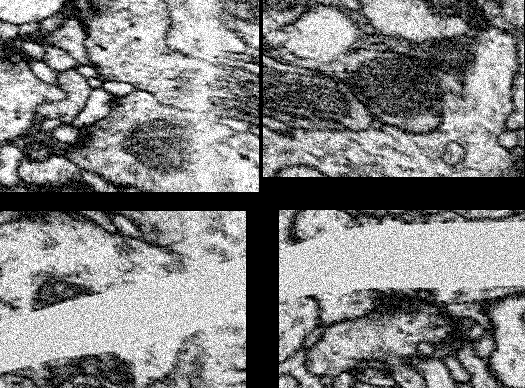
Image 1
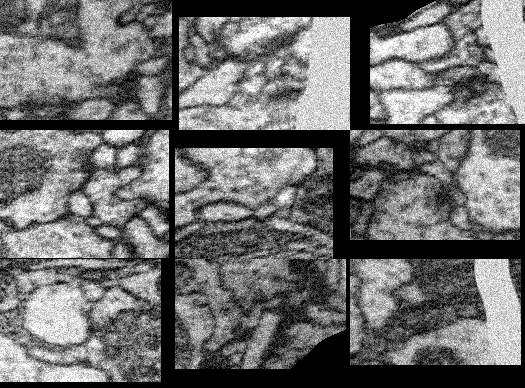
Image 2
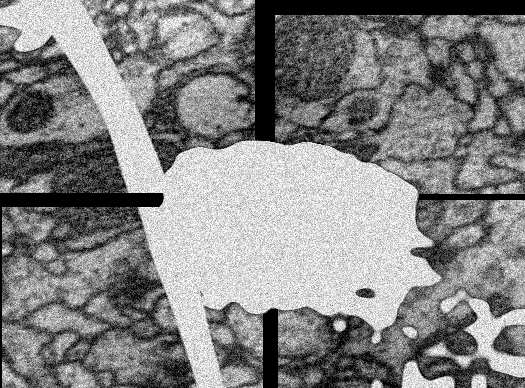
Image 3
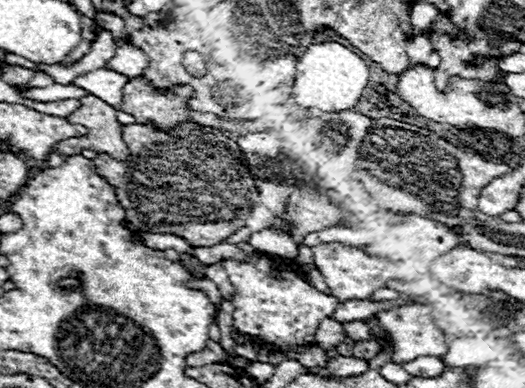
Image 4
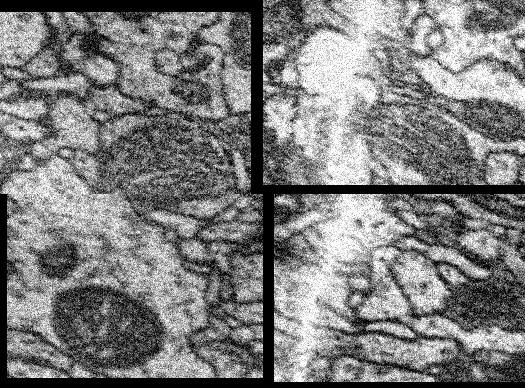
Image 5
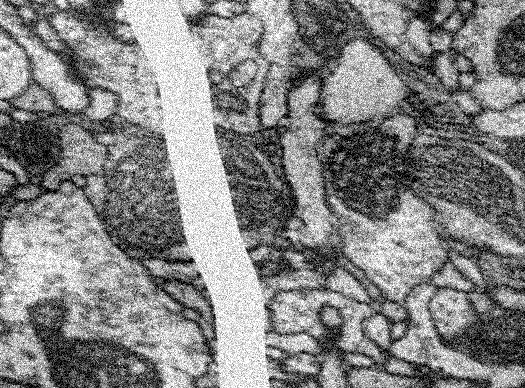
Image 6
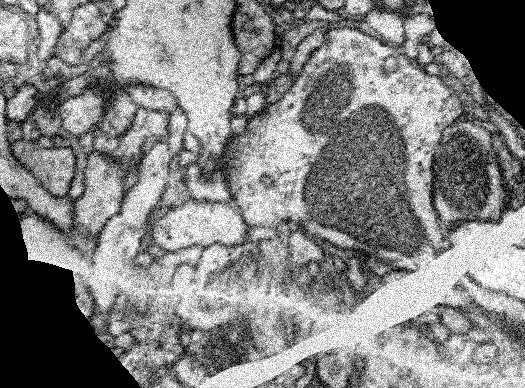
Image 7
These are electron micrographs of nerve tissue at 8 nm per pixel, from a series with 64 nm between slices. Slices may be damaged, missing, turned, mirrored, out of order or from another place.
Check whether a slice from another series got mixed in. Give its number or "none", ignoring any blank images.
7

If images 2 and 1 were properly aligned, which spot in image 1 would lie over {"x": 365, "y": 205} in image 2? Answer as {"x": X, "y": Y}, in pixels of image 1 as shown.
{"x": 318, "y": 338}

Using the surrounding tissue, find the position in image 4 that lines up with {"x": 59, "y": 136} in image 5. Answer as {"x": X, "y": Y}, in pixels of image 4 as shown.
{"x": 83, "y": 135}

